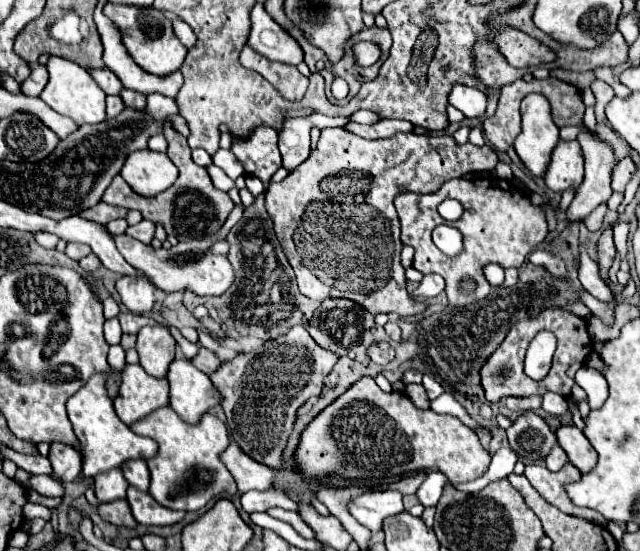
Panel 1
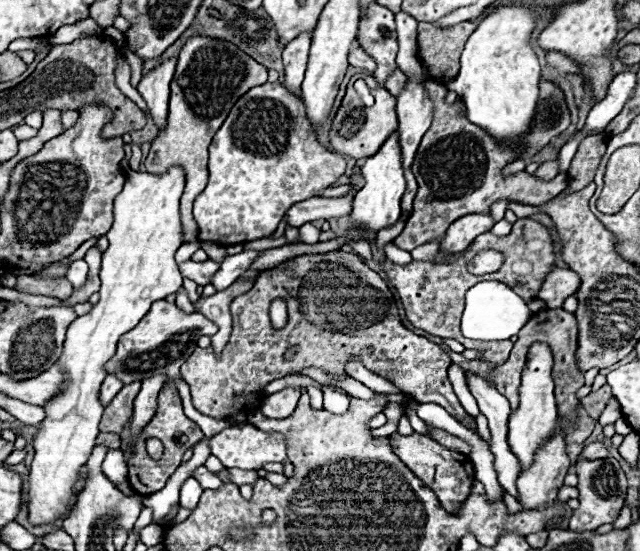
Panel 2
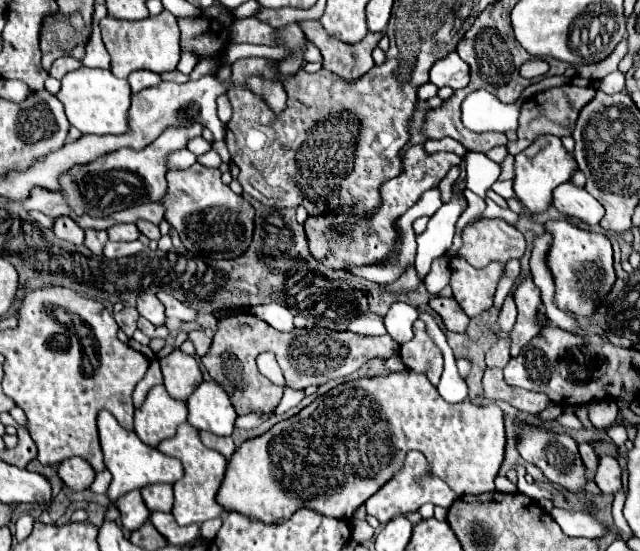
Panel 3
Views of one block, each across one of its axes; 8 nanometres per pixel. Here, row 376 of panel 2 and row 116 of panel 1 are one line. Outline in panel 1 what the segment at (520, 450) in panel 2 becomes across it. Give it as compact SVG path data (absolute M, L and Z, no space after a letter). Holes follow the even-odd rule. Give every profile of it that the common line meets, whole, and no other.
M528 94L522 100L522 132L518 134L514 148L534 176L546 172L558 140L558 126L552 122L548 100L542 94Z

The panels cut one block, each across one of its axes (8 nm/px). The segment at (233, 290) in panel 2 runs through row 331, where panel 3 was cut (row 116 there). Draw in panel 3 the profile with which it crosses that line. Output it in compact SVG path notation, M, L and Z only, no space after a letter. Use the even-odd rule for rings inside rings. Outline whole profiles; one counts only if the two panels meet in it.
M220 96L216 100L217 104L217 114L218 118L222 120L222 124L228 124L228 120L230 120L230 114L232 114L232 108L230 108L230 102L228 102L228 98L226 96Z

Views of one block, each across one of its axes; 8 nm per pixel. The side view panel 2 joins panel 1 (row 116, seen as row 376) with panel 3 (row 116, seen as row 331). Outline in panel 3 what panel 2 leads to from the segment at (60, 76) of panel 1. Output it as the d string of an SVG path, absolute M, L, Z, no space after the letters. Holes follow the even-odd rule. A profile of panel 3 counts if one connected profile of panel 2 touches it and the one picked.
M86 68L68 72L62 78L62 88L56 98L64 104L66 116L72 126L82 134L126 134L130 130L130 102L132 90L128 80L116 78L110 70L104 68Z

